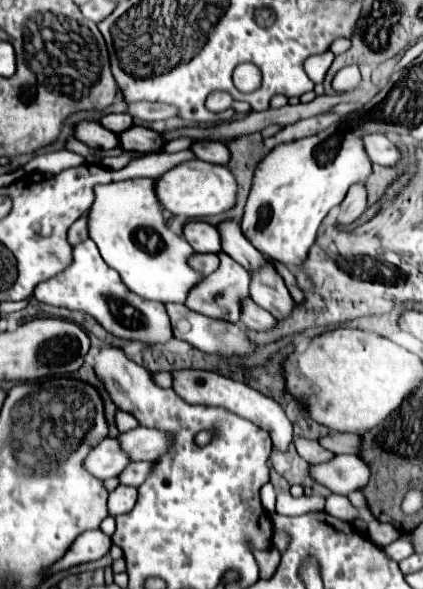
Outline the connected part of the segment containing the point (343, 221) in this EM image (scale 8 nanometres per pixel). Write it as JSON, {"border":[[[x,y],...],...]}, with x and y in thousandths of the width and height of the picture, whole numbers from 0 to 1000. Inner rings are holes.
{"border":[[[837,314],[827,317],[823,331],[804,345],[804,365],[794,372],[794,382],[827,382],[842,375],[865,355],[865,321],[861,314]]]}

